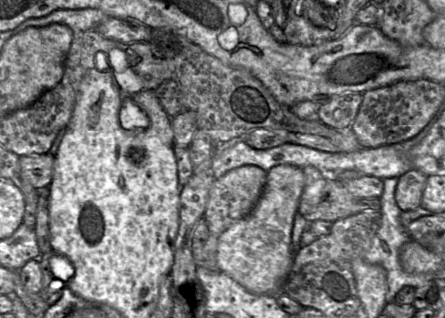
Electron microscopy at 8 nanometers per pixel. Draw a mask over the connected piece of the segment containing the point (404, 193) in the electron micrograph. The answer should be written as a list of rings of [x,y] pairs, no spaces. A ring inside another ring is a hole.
[[[411,169],[398,178],[395,200],[402,212],[412,211],[420,207],[427,176]]]

